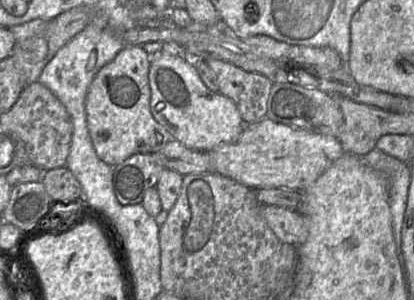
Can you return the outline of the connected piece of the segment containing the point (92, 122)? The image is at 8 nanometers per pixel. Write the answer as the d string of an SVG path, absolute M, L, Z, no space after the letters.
M126 45L117 55L116 57L105 66L103 66L98 73L95 75L93 81L91 82L86 99L85 99L85 112L86 112L86 121L87 128L89 131L89 135L91 137L93 147L98 155L98 157L111 166L117 166L122 163L124 160L132 156L133 154L142 153L142 154L152 154L160 151L169 141L175 140L172 135L162 126L160 125L152 116L150 110L150 86L148 73L151 64L151 56L139 45Z

